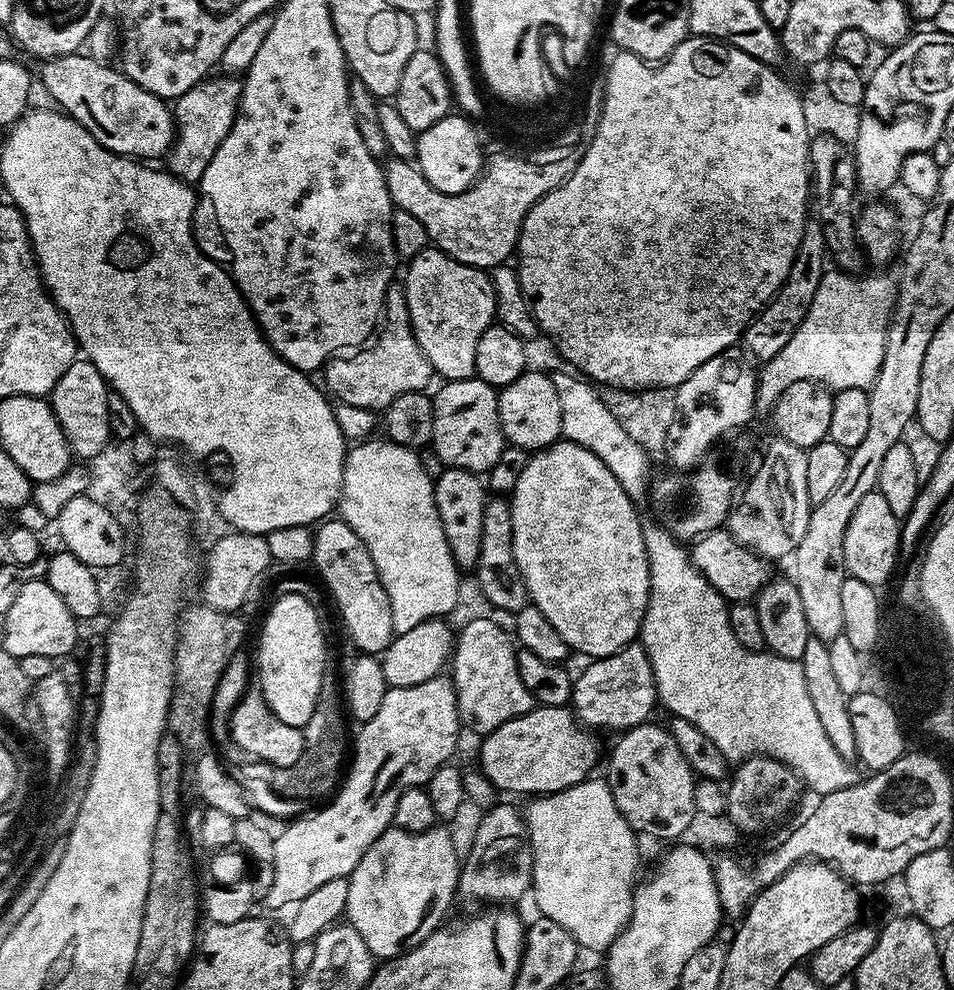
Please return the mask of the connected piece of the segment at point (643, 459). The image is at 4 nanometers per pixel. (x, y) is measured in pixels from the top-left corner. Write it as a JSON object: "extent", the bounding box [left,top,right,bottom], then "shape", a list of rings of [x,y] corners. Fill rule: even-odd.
{"extent":[551,370,650,502],"shape":[[[568,370],[553,372],[551,377],[554,390],[558,390],[558,406],[562,406],[560,430],[563,439],[590,450],[590,454],[597,456],[606,466],[606,470],[610,470],[610,474],[618,478],[622,490],[626,490],[626,494],[633,502],[643,501],[650,487],[650,475],[648,476],[650,453],[626,434],[622,425],[604,405],[601,393],[587,379]]]}

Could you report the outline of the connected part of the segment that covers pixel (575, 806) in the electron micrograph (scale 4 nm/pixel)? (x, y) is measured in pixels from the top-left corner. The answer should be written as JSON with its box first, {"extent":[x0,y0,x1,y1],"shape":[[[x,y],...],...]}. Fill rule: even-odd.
{"extent":[523,778,637,953],"shape":[[[589,778],[561,792],[549,792],[529,799],[528,809],[523,809],[524,827],[532,853],[531,899],[536,899],[536,912],[558,922],[576,939],[581,949],[603,953],[614,938],[628,925],[632,913],[632,894],[637,883],[636,840],[637,833],[622,818],[614,802],[607,779]]]}

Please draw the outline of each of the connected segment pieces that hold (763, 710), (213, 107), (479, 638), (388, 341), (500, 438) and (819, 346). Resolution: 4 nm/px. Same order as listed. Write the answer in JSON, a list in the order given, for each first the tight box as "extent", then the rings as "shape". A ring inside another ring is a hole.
[{"extent":[639,522,858,797],"shape":[[[648,522],[644,524],[644,545],[646,546],[646,554],[648,555],[648,573],[650,574],[650,588],[648,590],[648,602],[644,611],[643,621],[640,624],[639,643],[644,645],[647,656],[650,658],[651,668],[654,670],[656,680],[656,691],[659,703],[669,708],[672,716],[680,716],[684,720],[689,720],[694,726],[698,726],[698,730],[702,730],[702,734],[706,734],[706,738],[710,738],[710,742],[714,742],[714,746],[718,746],[718,750],[722,750],[722,754],[729,762],[739,762],[747,757],[757,754],[772,756],[775,760],[780,760],[783,764],[788,764],[801,781],[805,785],[808,784],[816,791],[817,797],[826,794],[834,794],[834,790],[842,790],[846,786],[854,786],[858,779],[858,773],[852,769],[853,765],[842,758],[842,754],[838,754],[838,750],[834,750],[833,743],[830,738],[826,738],[826,730],[819,720],[817,712],[814,710],[813,704],[810,703],[810,693],[806,690],[806,674],[802,674],[802,666],[799,660],[792,660],[776,656],[769,652],[750,652],[739,642],[734,635],[734,630],[730,630],[730,622],[728,621],[729,601],[721,596],[720,591],[708,581],[703,574],[692,564],[692,558],[689,549],[683,543],[673,539],[671,534],[666,531],[661,524]]]},{"extent":[166,74,241,182],"shape":[[[216,74],[176,97],[175,143],[166,156],[167,171],[173,176],[185,182],[200,181],[206,166],[210,166],[210,158],[214,158],[218,146],[222,146],[222,138],[226,138],[226,134],[230,134],[230,126],[234,126],[241,87],[241,81],[235,75]]]},{"extent":[450,616,534,734],"shape":[[[476,616],[461,632],[459,629],[455,637],[450,679],[456,688],[460,723],[467,731],[469,728],[479,734],[493,732],[498,726],[531,712],[534,707],[530,690],[526,690],[522,678],[518,678],[517,645],[509,633],[508,636],[494,621]]]},{"extent":[322,282,434,410],"shape":[[[393,282],[388,285],[382,316],[382,327],[371,343],[351,354],[333,356],[322,369],[327,391],[337,400],[350,402],[350,406],[383,410],[390,406],[390,402],[394,402],[394,398],[398,398],[398,394],[423,392],[429,387],[427,384],[434,380],[430,362],[426,354],[422,354],[412,333],[403,283]]]},{"extent":[431,378,506,474],"shape":[[[479,378],[450,380],[434,392],[434,434],[431,447],[445,466],[486,474],[498,462],[506,441],[498,422],[498,392]]]},{"extent":[754,270,898,413],"shape":[[[832,270],[825,271],[821,285],[818,286],[817,293],[814,294],[814,300],[810,305],[810,310],[806,311],[805,320],[798,325],[796,330],[794,330],[793,337],[790,338],[786,346],[782,347],[782,350],[778,351],[776,357],[767,361],[767,363],[761,367],[764,369],[759,369],[758,379],[756,381],[756,405],[754,407],[757,413],[771,413],[772,407],[776,405],[777,398],[780,397],[782,393],[784,393],[784,391],[787,390],[794,382],[815,380],[823,384],[824,387],[829,390],[839,390],[842,388],[862,388],[867,390],[872,387],[872,383],[878,378],[878,370],[882,366],[882,358],[884,357],[884,351],[886,350],[888,322],[892,319],[892,310],[896,306],[896,294],[898,291],[897,281],[895,279],[891,280],[888,276],[868,276],[865,280],[859,280],[862,279],[859,275],[849,274],[841,270],[833,271],[834,272],[832,272]]]}]

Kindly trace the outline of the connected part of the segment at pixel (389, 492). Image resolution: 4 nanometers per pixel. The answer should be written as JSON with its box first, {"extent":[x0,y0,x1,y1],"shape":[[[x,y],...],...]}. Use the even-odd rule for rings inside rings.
{"extent":[338,438,462,634],"shape":[[[387,438],[376,439],[353,443],[347,449],[338,516],[348,523],[358,538],[362,538],[374,562],[374,570],[378,570],[378,578],[390,598],[390,618],[394,618],[394,633],[406,634],[406,630],[418,626],[418,622],[449,615],[447,612],[451,610],[452,604],[460,600],[462,572],[450,554],[446,534],[442,534],[442,522],[438,518],[438,506],[432,493],[434,481],[428,477],[426,470],[422,470],[419,455],[413,449],[393,444]]]}

